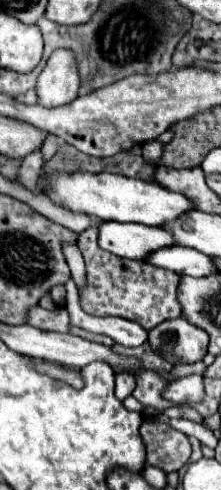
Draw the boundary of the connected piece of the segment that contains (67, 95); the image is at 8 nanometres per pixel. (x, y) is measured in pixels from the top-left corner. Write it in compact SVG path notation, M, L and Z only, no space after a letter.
M54 50L36 82L38 102L46 108L68 104L78 96L78 88L76 54L72 54L72 50Z

